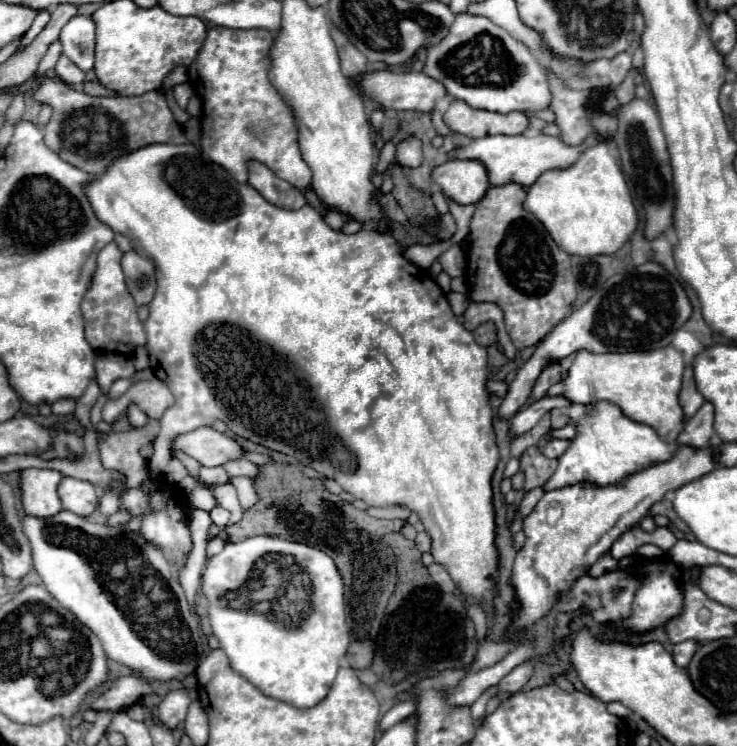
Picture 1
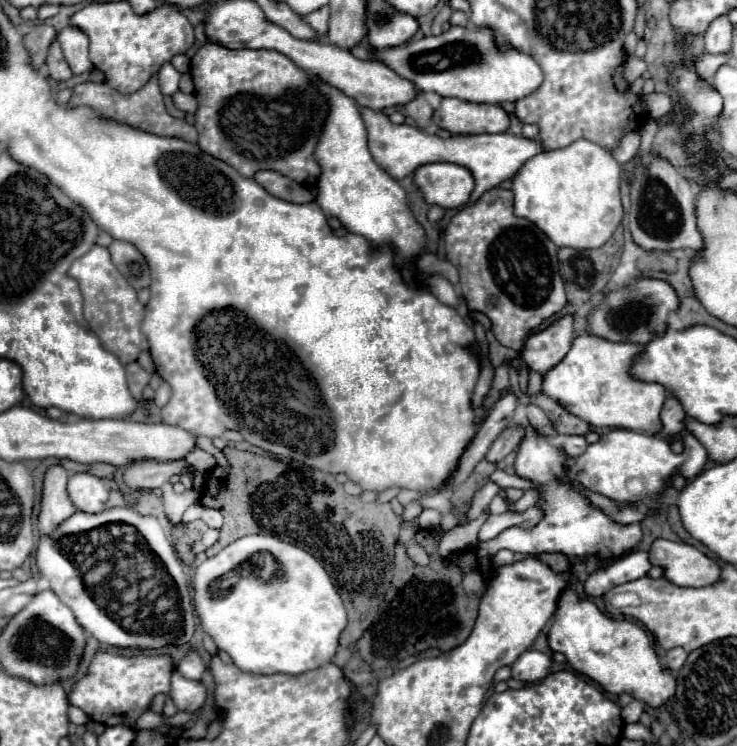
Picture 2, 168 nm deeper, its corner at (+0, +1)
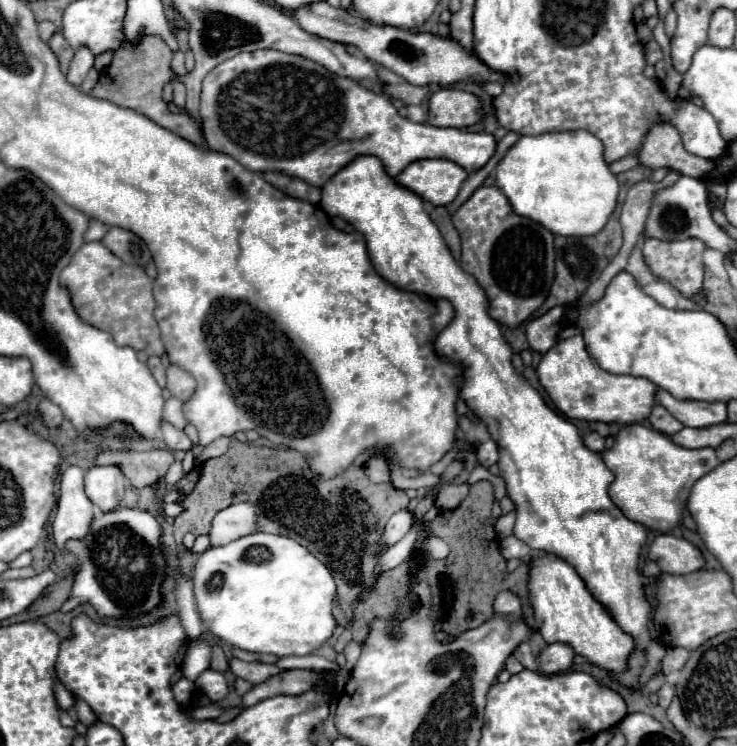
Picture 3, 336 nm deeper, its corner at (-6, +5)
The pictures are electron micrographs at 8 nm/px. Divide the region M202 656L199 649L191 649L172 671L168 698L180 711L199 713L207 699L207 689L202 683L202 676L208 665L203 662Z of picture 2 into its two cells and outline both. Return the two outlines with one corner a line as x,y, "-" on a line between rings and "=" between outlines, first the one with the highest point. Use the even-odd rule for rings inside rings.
199,649
189,651
176,667
176,670
186,679
202,680
204,671
208,668
202,659
203,653
=
176,669
172,672
168,698
174,702
176,709
180,711
199,713
206,701
205,699
207,699
206,685
202,683
202,680
186,679

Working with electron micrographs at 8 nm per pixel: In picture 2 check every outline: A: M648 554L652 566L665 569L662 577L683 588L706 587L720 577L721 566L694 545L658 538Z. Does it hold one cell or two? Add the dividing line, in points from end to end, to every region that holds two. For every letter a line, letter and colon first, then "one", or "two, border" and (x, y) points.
A: one

